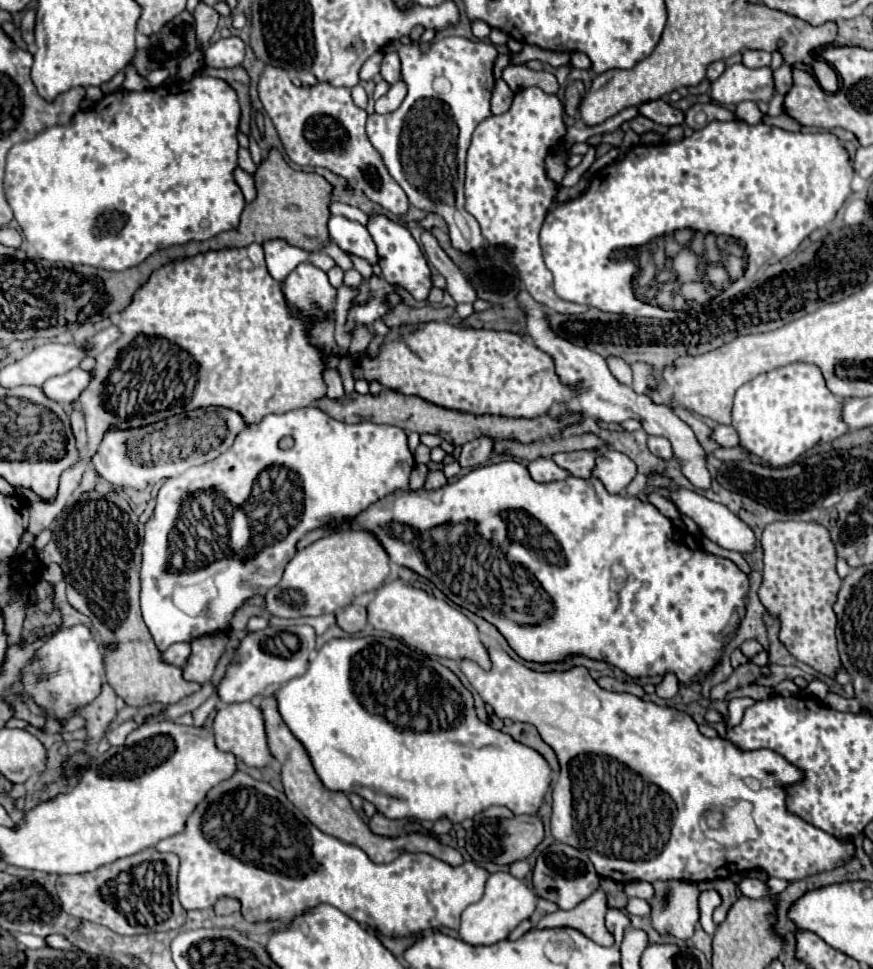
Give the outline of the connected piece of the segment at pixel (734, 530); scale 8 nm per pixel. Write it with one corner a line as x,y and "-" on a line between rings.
676,488
676,490
660,490
660,494
668,500
672,500
676,504
676,508
690,516
702,530
702,534
706,538
710,538
712,542
716,542
718,546
726,548
726,550
736,550
740,554
752,554
754,548
756,548
756,536
754,532
750,530
750,526
746,522
742,522
736,514
732,514
726,506
718,504
718,502
712,502
708,500
706,496
698,494
698,492
692,492
692,490
684,490
684,488

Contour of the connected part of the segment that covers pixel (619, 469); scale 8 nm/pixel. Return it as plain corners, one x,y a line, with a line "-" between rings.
608,450
600,456
600,460
596,460
596,478
602,480
610,494
624,494
636,472
636,464
626,454
616,450

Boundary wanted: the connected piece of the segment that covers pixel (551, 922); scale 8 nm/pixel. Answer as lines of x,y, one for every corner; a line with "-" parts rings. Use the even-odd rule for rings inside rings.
596,890
586,900
582,900
572,910
556,910
552,914
546,914
536,928
562,928
570,926
580,930
584,936
594,940
600,946
612,946
614,938
606,928
604,916
608,910
608,900
602,890

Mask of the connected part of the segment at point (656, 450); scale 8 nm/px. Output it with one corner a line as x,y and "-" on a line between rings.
648,436
648,448
650,448
650,452
654,456
662,458
664,462
672,460
672,456
674,456
670,442
666,438
662,438
662,436

